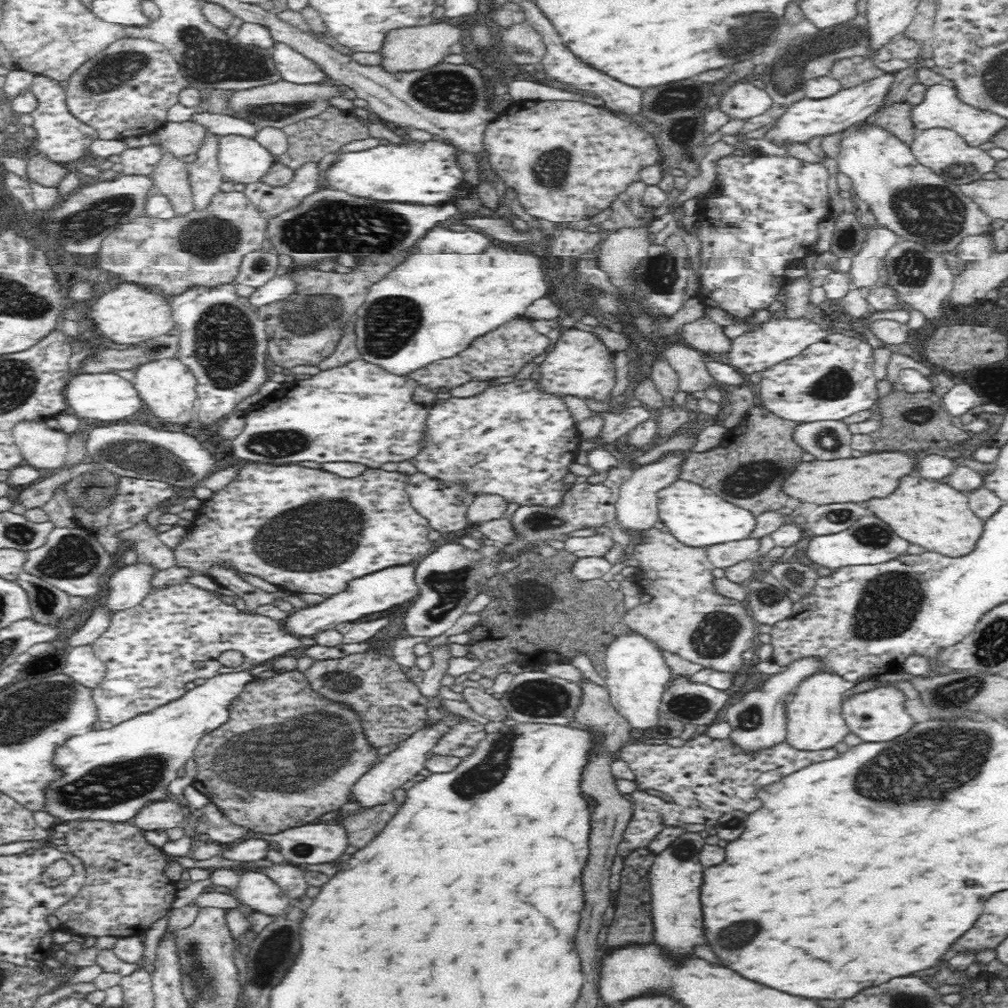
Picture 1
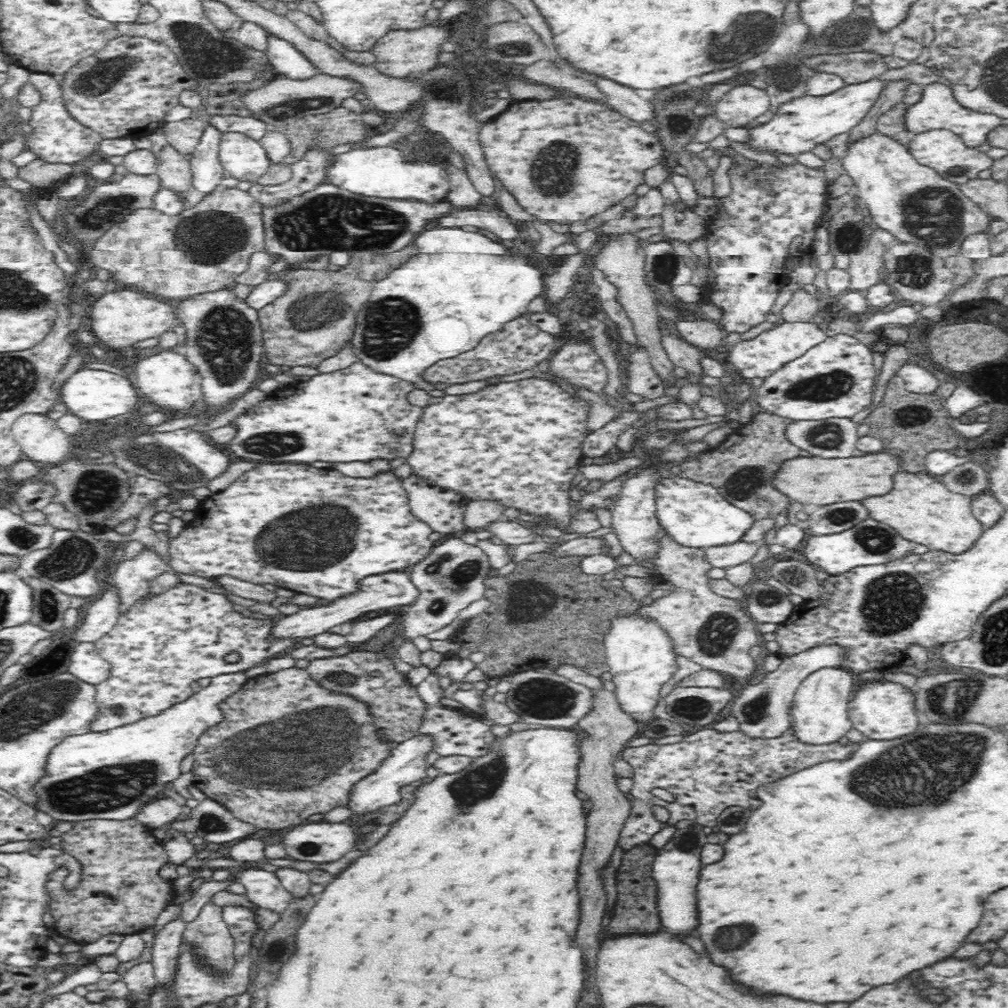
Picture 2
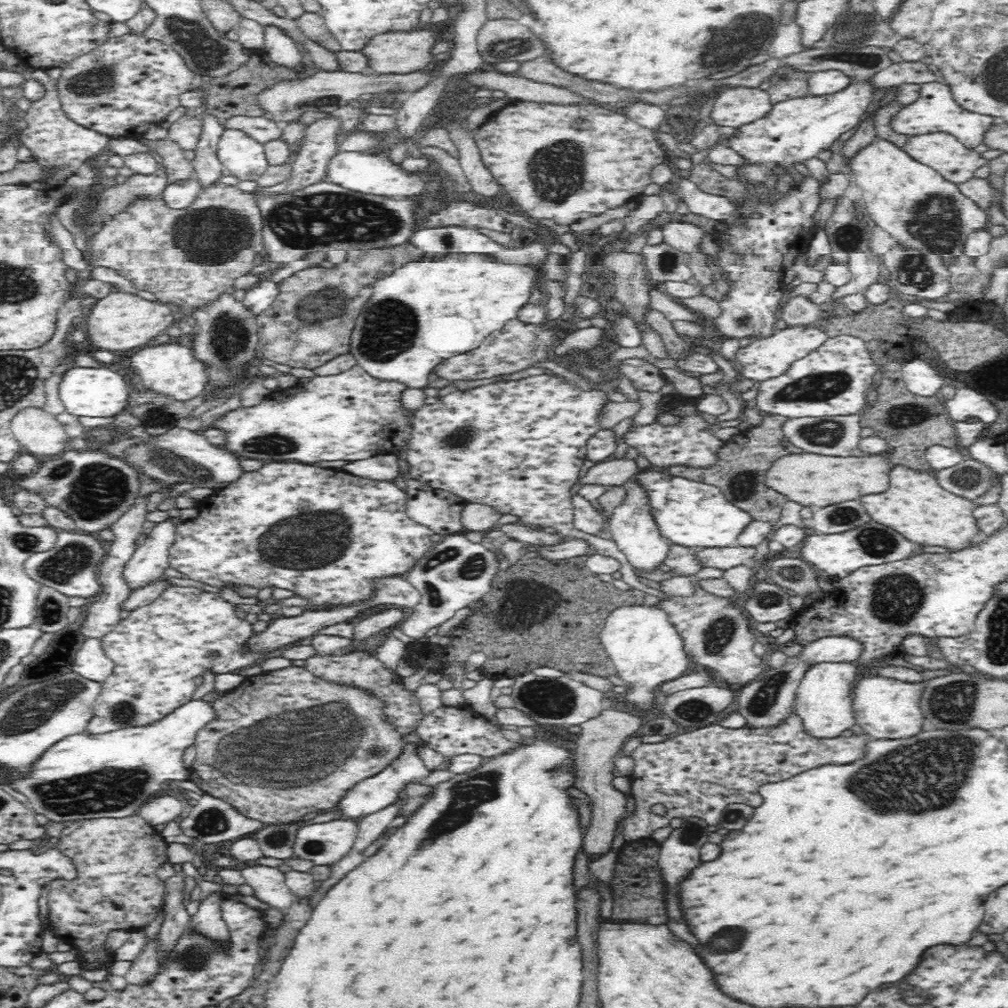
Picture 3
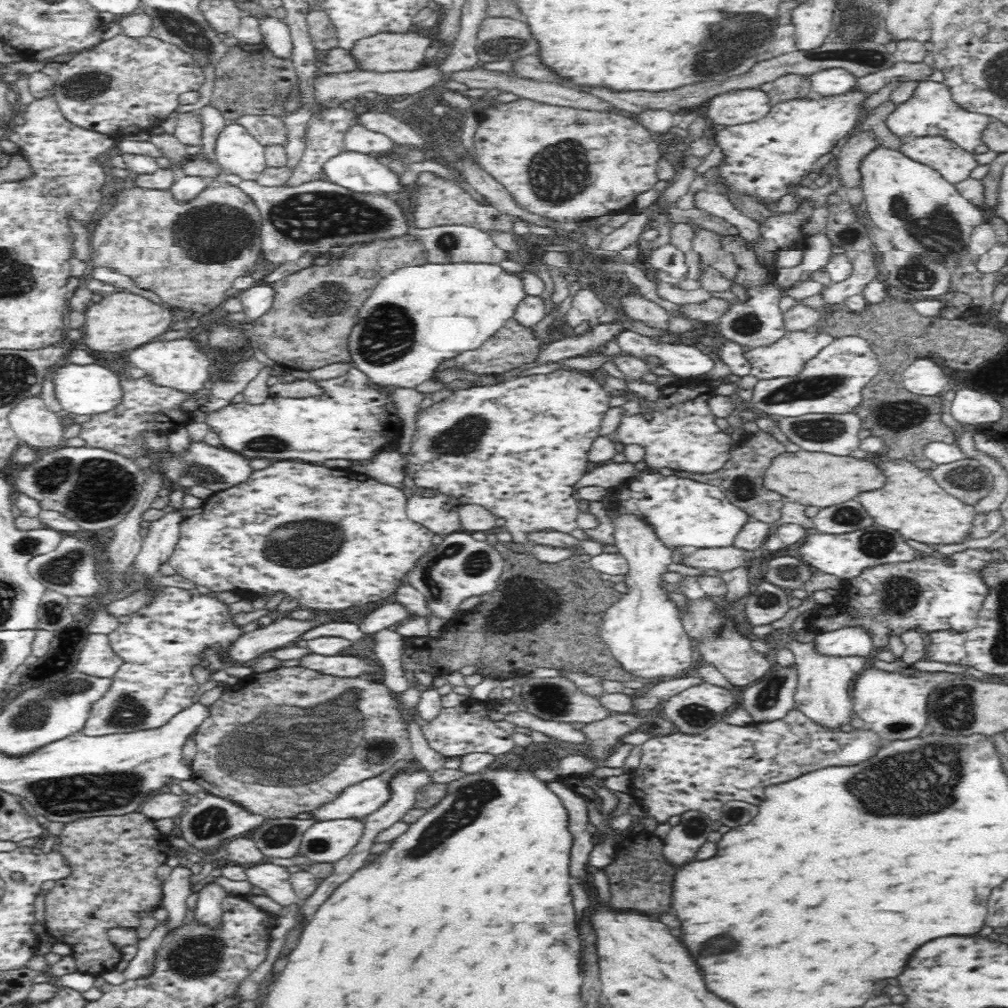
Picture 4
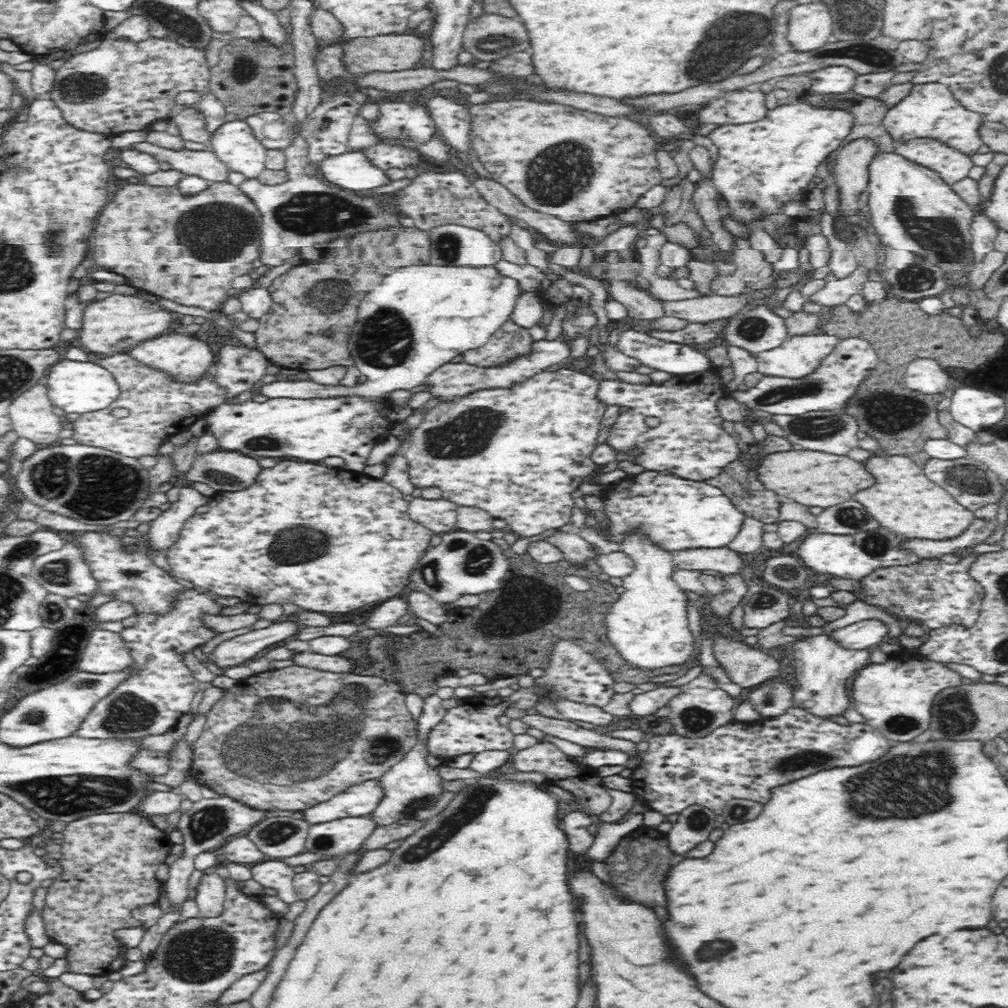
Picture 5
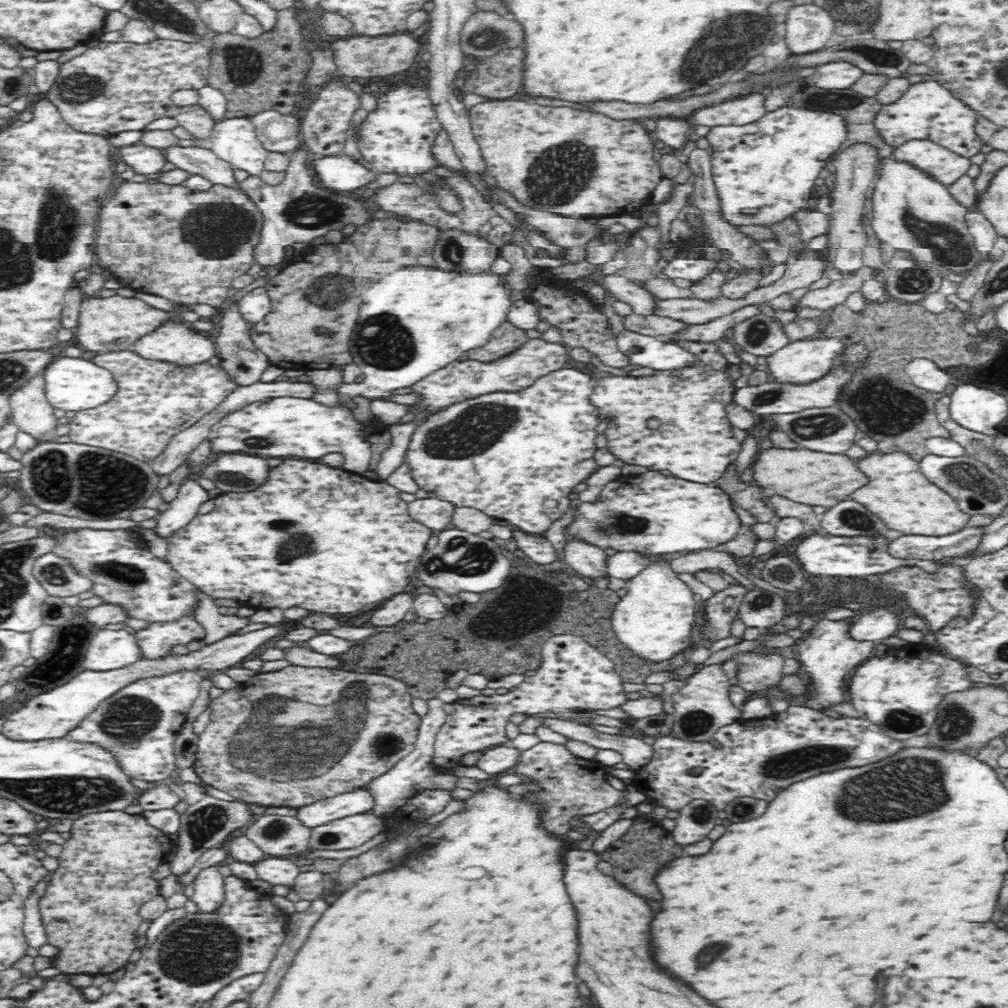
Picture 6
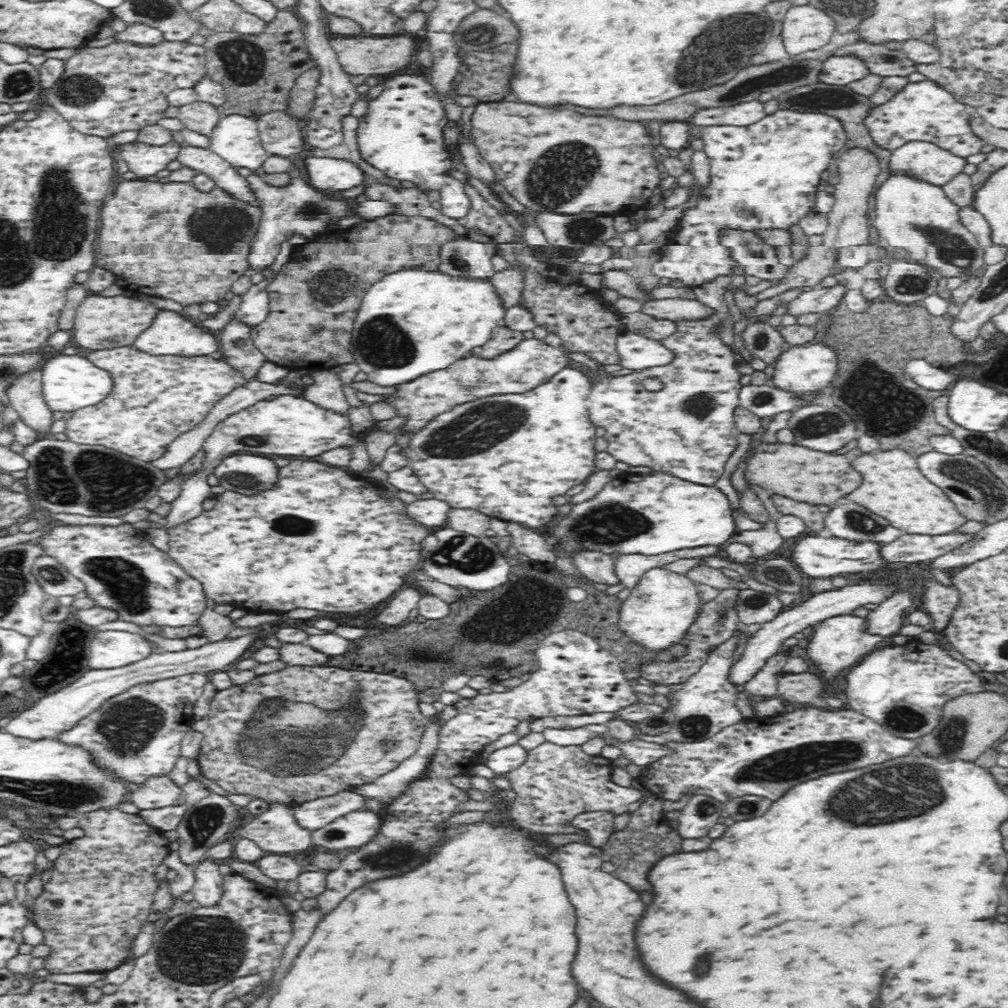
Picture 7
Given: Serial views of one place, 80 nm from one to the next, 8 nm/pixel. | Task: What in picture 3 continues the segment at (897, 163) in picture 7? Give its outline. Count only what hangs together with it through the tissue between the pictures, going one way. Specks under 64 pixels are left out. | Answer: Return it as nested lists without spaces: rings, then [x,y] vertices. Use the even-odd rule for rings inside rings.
[[[944,131],[911,135],[902,148],[917,162],[955,183],[968,182],[990,162],[982,153],[966,148],[953,134]]]

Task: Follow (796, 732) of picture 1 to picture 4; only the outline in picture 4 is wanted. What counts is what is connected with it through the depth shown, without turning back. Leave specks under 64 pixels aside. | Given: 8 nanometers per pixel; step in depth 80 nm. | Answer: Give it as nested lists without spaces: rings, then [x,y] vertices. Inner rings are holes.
[[[790,640],[779,647],[794,654],[798,665],[798,686],[795,692],[795,709],[808,718],[815,726],[825,730],[839,730],[852,722],[853,702],[850,700],[850,684],[867,666],[864,657],[820,657],[813,650],[811,642]]]

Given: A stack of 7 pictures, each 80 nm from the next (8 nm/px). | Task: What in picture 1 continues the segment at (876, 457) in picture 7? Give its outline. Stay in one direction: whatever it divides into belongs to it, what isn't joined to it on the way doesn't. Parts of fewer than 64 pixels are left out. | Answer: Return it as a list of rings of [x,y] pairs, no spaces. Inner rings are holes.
[[[914,474],[902,478],[901,482],[902,486],[888,498],[874,498],[874,502],[867,502],[872,514],[892,526],[900,538],[910,544],[918,544],[928,552],[960,558],[974,550],[985,522],[970,510],[968,497],[961,490]]]

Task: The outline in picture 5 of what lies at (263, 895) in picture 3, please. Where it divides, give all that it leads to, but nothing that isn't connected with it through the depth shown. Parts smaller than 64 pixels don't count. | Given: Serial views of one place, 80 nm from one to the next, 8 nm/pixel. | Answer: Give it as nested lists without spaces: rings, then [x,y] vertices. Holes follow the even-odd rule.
[[[276,859],[261,862],[250,870],[252,880],[256,880],[264,888],[276,890],[276,898],[289,905],[301,900],[293,887],[292,877],[295,874],[294,868]]]

